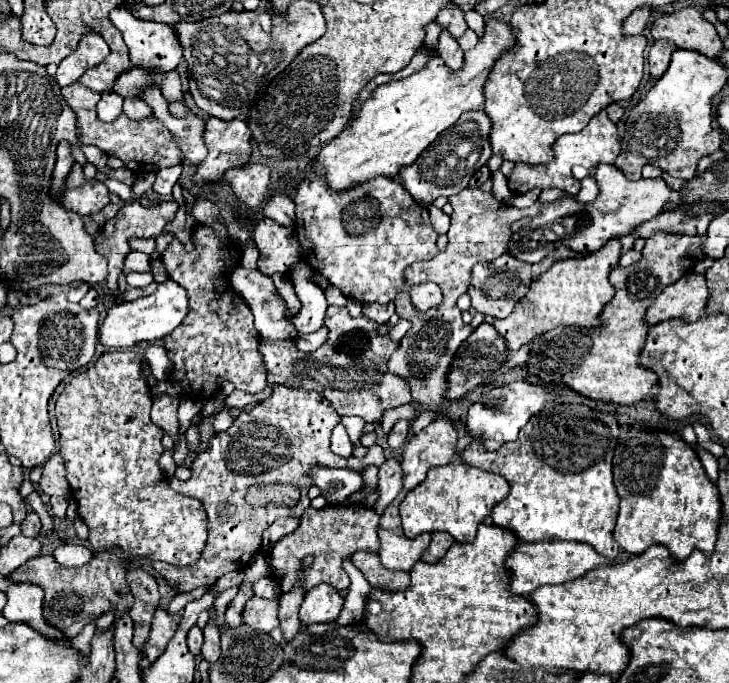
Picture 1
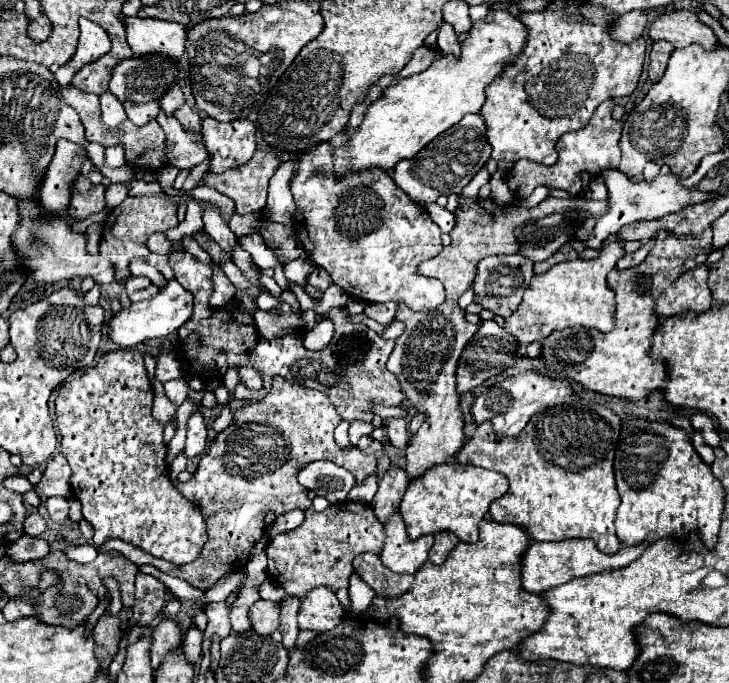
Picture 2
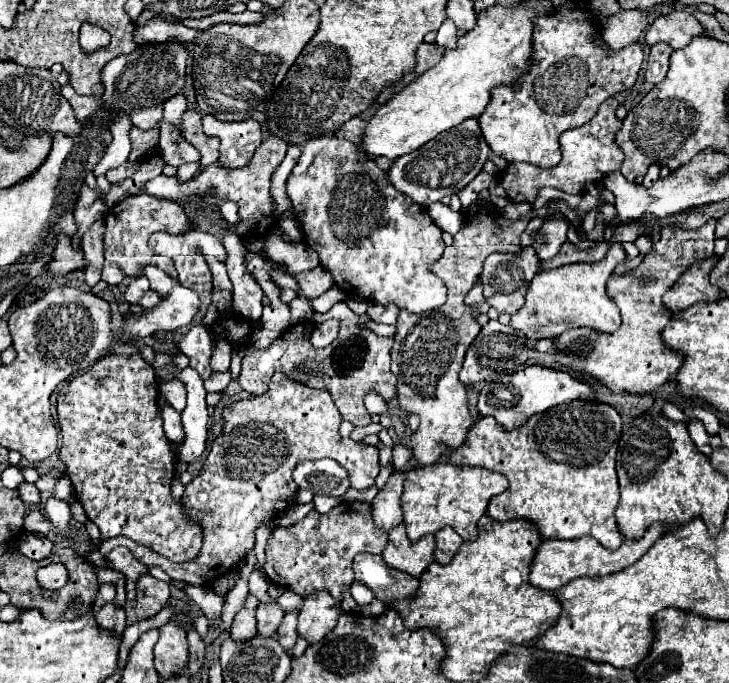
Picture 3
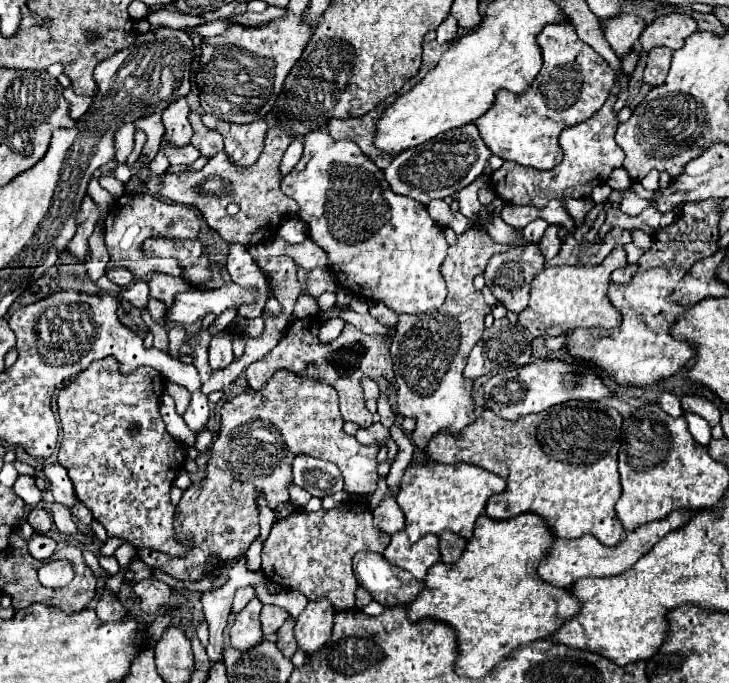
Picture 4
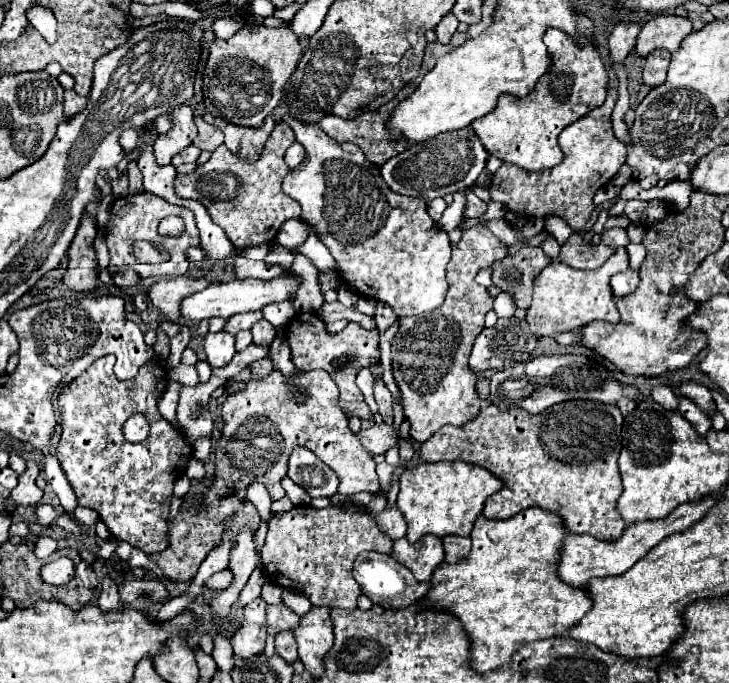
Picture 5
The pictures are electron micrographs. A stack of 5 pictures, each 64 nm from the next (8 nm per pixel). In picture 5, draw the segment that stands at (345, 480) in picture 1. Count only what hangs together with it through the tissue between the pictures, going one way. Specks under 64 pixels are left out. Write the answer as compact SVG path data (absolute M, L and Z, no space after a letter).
M296 446L290 454L288 476L310 496L332 496L336 494L338 480L336 474L308 448Z

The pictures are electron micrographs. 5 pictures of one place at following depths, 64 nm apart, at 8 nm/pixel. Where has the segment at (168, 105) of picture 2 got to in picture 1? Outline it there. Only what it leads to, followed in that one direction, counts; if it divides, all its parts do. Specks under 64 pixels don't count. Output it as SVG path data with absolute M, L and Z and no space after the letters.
M172 70L172 72L168 72L168 74L164 76L164 80L162 80L162 84L160 84L160 90L162 90L162 94L164 94L164 98L166 98L168 102L178 102L178 100L182 100L180 78L178 78L178 72L176 72L176 70Z

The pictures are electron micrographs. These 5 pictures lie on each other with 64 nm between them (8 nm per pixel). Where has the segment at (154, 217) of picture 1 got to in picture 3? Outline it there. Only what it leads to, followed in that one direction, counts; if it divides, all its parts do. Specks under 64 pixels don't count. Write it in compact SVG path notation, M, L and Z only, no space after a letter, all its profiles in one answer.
M146 192L134 194L112 206L106 214L106 232L104 232L104 254L108 262L118 264L128 276L140 276L140 270L148 264L148 258L154 266L162 268L166 274L176 278L174 264L170 260L162 260L162 256L156 256L152 250L148 250L146 240L152 232L168 232L168 234L186 234L194 230L194 224L190 222L186 210L172 200L156 198Z

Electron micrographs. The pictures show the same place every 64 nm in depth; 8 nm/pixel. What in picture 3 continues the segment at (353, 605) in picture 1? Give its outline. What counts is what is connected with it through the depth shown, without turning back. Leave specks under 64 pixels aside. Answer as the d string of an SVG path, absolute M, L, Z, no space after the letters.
M354 580L354 584L352 584L352 590L350 590L352 598L356 601L359 606L366 606L366 604L370 604L372 600L374 600L374 594L372 594L372 590L370 588L366 588L364 584L360 584L358 580Z

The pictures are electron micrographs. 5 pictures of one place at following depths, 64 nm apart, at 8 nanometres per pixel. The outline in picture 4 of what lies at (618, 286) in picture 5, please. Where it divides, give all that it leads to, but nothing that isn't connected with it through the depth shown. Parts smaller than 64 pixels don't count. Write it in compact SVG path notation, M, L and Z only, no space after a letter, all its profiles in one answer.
M628 264L626 268L612 272L612 284L618 284L618 286L626 286L626 284L630 284L632 276L636 274L636 268L638 268L638 266L630 266L630 264Z

